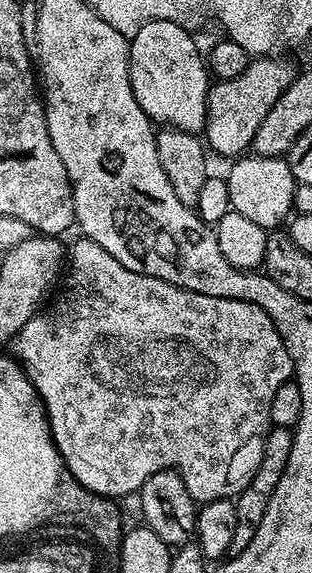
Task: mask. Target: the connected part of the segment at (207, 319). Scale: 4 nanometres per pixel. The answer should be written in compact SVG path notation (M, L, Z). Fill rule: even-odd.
M77 237L73 247L71 243L68 248L63 286L56 292L52 302L33 315L31 321L27 321L27 325L23 325L23 329L17 332L16 343L16 358L40 395L41 402L45 404L53 441L65 458L69 471L84 487L106 497L140 492L147 477L166 469L175 469L180 473L187 493L191 493L191 497L199 505L220 499L233 499L243 493L243 489L251 485L255 469L259 469L263 445L271 430L271 397L275 397L275 389L279 389L279 385L290 382L295 375L293 359L285 347L283 337L273 330L271 317L259 305L227 297L207 297L203 293L171 285L159 277L135 273L119 265L115 257L111 257L111 253L107 253L98 243L84 237Z

